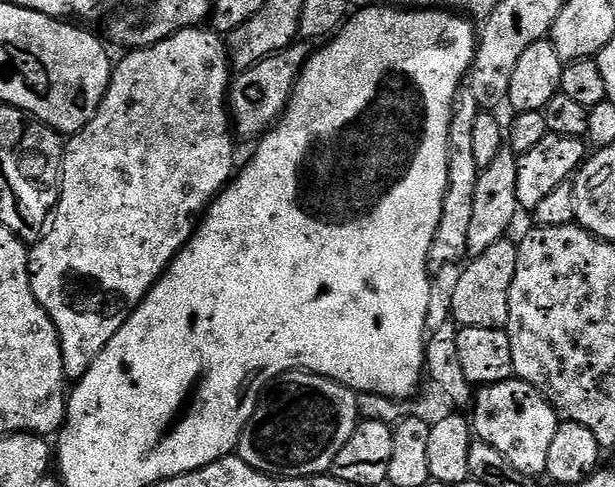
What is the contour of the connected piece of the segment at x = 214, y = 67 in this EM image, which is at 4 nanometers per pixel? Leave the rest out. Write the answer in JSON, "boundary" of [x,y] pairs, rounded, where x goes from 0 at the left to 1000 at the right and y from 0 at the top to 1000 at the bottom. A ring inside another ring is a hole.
{"boundary":[[[333,53],[299,57],[285,72],[247,90],[242,97],[211,101],[203,107],[198,123],[190,123],[179,156],[179,172],[159,228],[128,269],[112,279],[101,314],[101,380],[94,394],[94,421],[88,429],[85,456],[78,472],[49,515],[49,583],[52,602],[62,624],[78,643],[78,651],[91,667],[94,690],[101,702],[101,731],[104,733],[104,766],[109,780],[125,782],[143,766],[143,758],[163,733],[166,719],[189,692],[189,684],[208,659],[208,651],[237,612],[237,604],[250,591],[252,581],[270,561],[296,509],[309,497],[335,427],[346,417],[363,384],[380,366],[380,294],[377,275],[377,246],[371,226],[371,197],[377,172],[377,131],[374,107],[363,74]]]}

